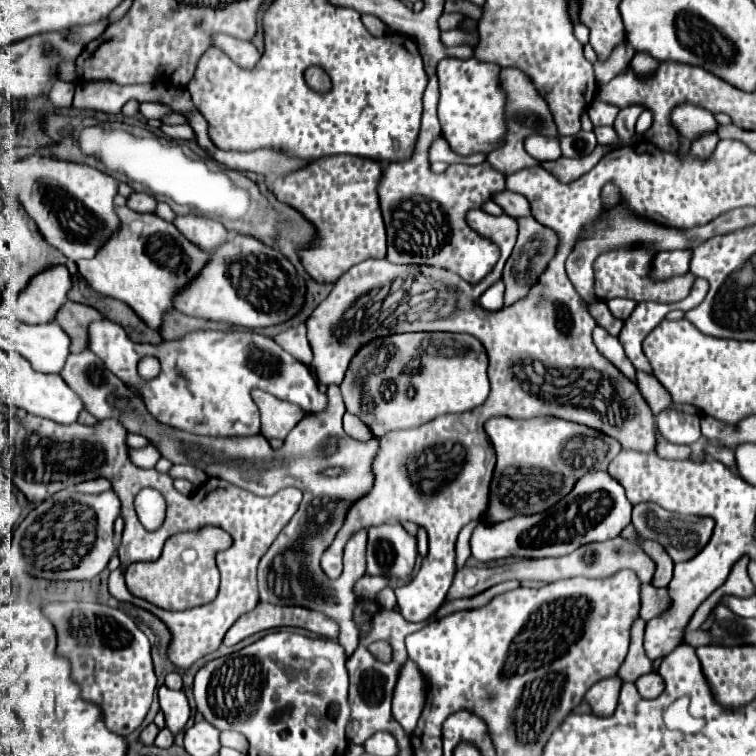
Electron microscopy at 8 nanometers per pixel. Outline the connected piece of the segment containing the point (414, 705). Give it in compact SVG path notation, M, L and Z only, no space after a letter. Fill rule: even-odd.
M407 660L397 680L393 696L393 716L405 728L407 734L411 734L413 728L417 726L423 706L425 706L425 682L419 676L417 666L411 660Z

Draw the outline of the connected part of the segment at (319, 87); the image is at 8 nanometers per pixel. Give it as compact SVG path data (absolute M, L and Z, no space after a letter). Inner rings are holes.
M311 66L305 70L305 80L311 88L317 92L327 92L330 90L332 84L327 72L319 66Z

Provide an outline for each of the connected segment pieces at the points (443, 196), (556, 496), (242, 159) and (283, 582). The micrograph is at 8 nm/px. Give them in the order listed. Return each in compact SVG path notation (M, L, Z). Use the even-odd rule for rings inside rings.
M429 76L423 94L423 122L419 142L409 160L391 162L385 166L381 178L379 196L381 210L387 228L387 260L393 264L419 264L445 268L459 274L467 282L481 282L497 264L499 248L489 240L479 236L467 224L467 212L481 208L495 194L505 190L505 176L493 170L487 162L481 166L449 166L443 174L433 174L429 170L427 154L421 150L429 148L429 142L437 138L439 120L439 82L437 76Z
M553 416L531 418L531 420L491 418L491 422L485 424L485 428L487 428L487 435L497 452L497 464L495 464L495 474L491 480L487 512L483 514L483 518L469 522L459 532L459 540L457 540L457 566L459 568L465 564L465 560L469 556L469 538L479 524L483 524L483 522L491 524L491 522L509 520L513 516L529 516L529 514L541 514L541 512L551 510L559 500L563 500L569 494L569 490L573 490L573 486L579 478L583 478L587 472L597 468L597 460L599 460L599 468L607 470L609 462L621 452L621 446L619 446L619 442L615 442L615 438L609 438L607 434L601 434L589 426L559 420Z
M203 140L203 148L209 152L211 158L215 158L219 164L225 164L231 170L251 170L263 176L285 176L301 166L305 162L297 162L293 158L285 158L285 154L277 154L275 150L255 150L249 154L241 152L223 152L211 144L211 140Z
M85 350L85 354L69 354L61 376L77 394L81 394L85 410L89 410L97 420L117 418L127 428L127 432L145 436L161 452L161 456L165 456L173 464L191 464L195 468L201 468L207 476L233 482L235 486L241 486L259 496L271 496L283 486L301 488L303 502L299 510L259 562L261 602L303 606L327 614L339 624L337 640L345 648L345 654L353 654L359 638L359 630L355 624L357 596L353 594L353 586L357 580L331 580L321 570L319 562L323 552L329 548L335 534L343 526L349 508L359 498L367 496L373 488L373 462L379 450L357 450L357 440L353 440L345 432L309 432L309 424L297 424L279 450L273 450L261 434L247 438L189 434L185 430L157 422L157 418L149 414L145 402L137 394L133 394L111 370L107 370L103 360L91 350ZM329 466L343 468L343 474L325 476L323 470Z

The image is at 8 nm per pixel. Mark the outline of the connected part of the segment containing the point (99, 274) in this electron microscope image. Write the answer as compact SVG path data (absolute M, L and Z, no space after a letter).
M117 208L117 214L121 214L121 234L97 258L77 262L79 274L95 292L129 304L149 328L161 330L165 316L175 310L175 296L201 274L209 254L191 244L171 222L157 214L139 214L131 208Z

